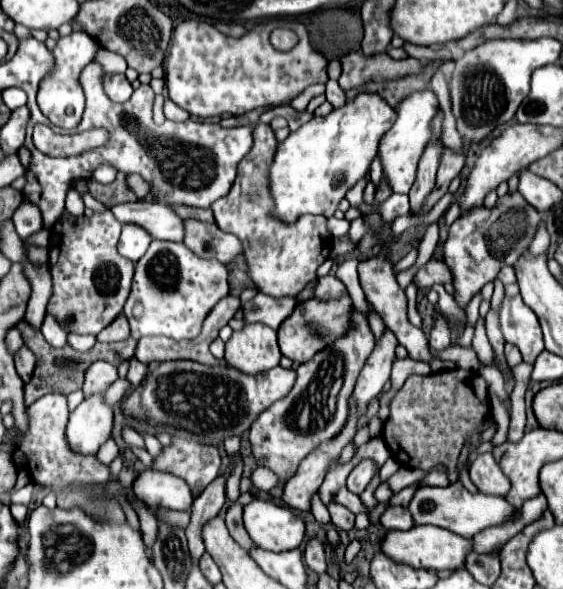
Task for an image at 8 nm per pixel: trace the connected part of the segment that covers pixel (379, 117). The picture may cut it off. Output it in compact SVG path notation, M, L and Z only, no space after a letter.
M358 94L354 100L346 102L342 108L332 110L328 116L312 118L296 132L290 132L290 136L282 144L278 144L274 160L268 168L268 190L274 200L270 216L286 224L294 224L304 214L322 214L330 218L346 192L368 174L370 162L378 152L378 142L382 134L390 130L394 120L394 108L390 108L378 94Z

